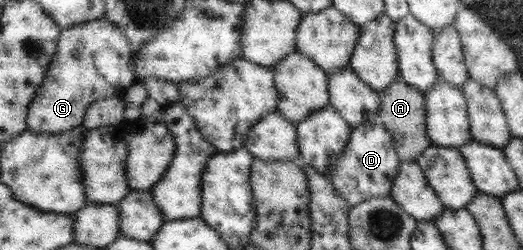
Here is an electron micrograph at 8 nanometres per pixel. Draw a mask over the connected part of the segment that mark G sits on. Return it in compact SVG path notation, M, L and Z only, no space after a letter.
M105 17L61 30L56 55L28 106L26 129L51 134L80 126L93 102L122 94L136 83L133 54L128 38Z

